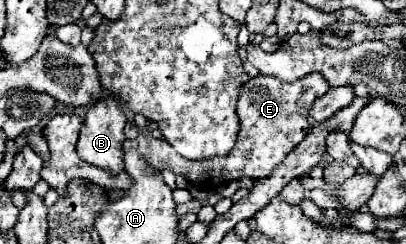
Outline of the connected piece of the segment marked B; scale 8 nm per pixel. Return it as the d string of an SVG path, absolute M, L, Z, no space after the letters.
M112 96L98 100L84 116L84 124L80 130L80 140L76 144L76 152L82 160L86 160L92 166L104 168L112 174L118 174L124 170L122 166L122 142L124 142L124 126L126 126L126 114L120 106L120 102Z

